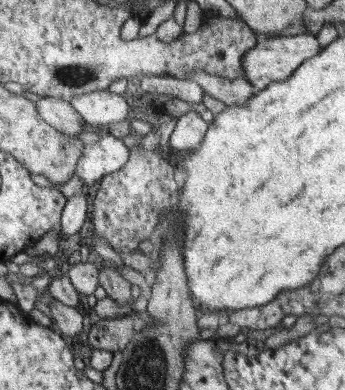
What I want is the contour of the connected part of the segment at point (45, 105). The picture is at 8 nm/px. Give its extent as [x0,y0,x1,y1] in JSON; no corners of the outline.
[35,96,84,136]

